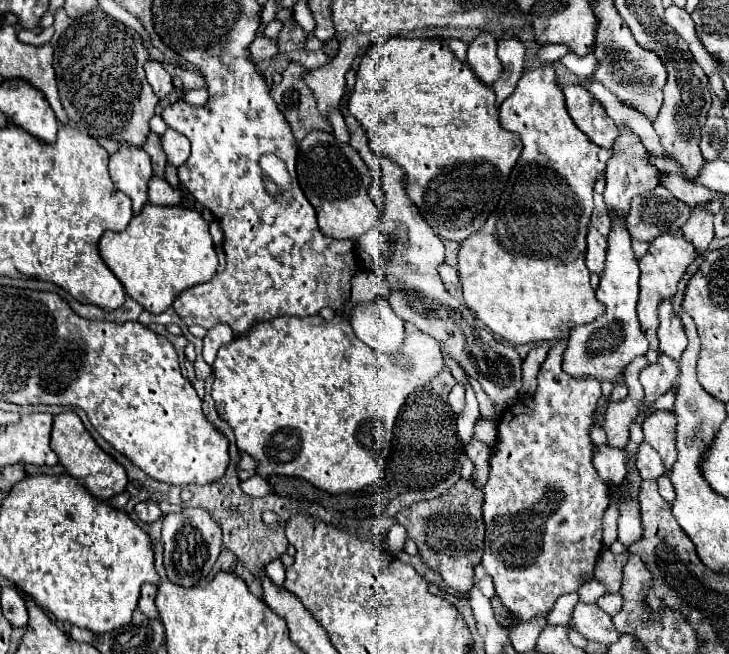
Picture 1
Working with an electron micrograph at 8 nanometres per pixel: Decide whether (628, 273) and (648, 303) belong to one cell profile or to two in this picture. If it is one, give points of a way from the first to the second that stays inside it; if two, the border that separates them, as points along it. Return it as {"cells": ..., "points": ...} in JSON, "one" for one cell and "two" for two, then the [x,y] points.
{"cells":"two","points":[[638,259],[640,274],[637,316],[642,331],[644,332],[644,335],[646,336],[646,339],[649,343],[649,349],[646,353],[646,356]]}

